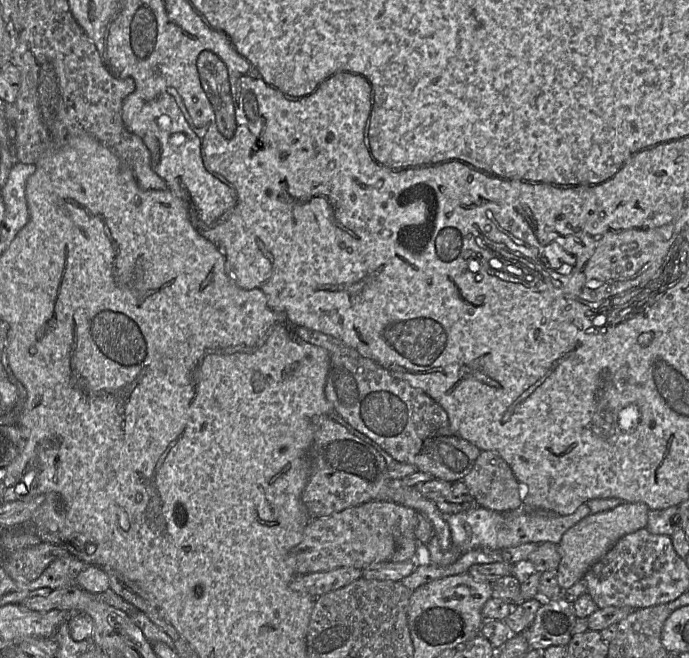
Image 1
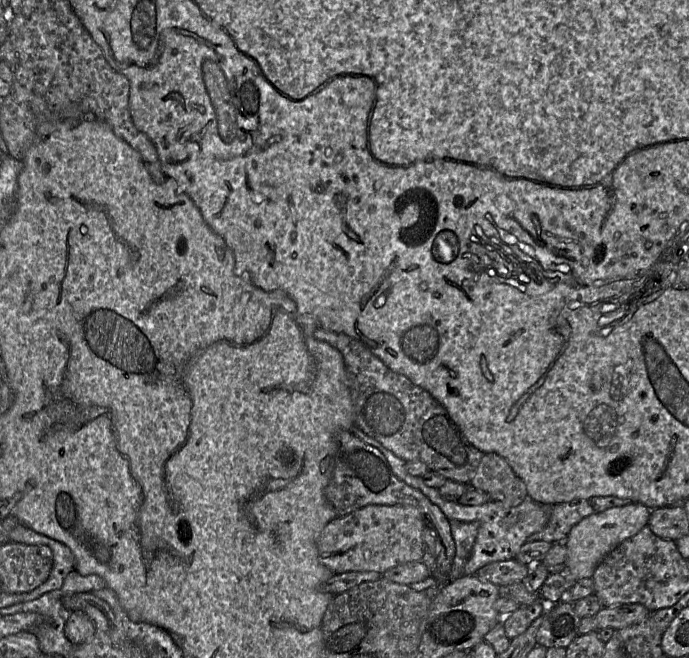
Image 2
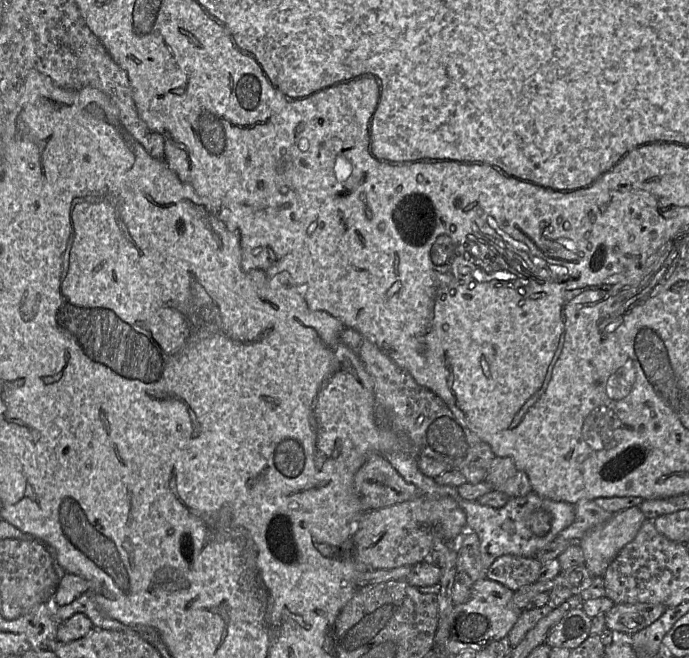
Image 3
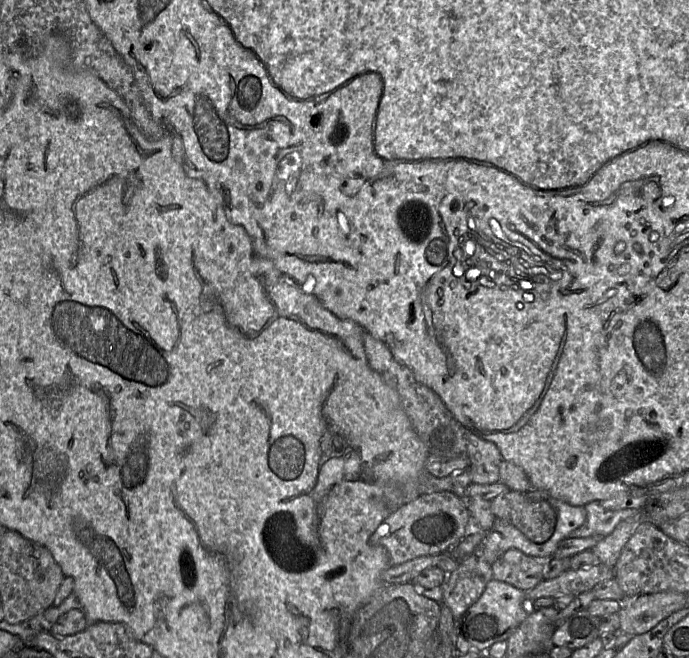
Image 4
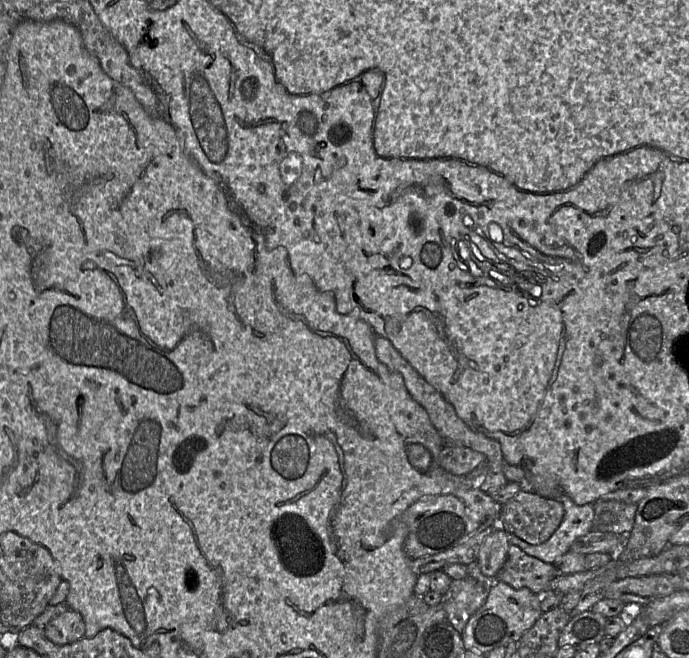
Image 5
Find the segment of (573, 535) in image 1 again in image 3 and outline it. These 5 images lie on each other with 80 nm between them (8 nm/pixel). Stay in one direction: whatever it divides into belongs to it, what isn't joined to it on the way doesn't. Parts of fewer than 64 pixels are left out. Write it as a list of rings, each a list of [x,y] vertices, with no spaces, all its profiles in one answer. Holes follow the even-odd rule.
[[[639,506],[612,515],[606,523],[590,530],[578,541],[583,550],[584,565],[593,576],[603,576],[621,549],[638,533],[646,516]]]

